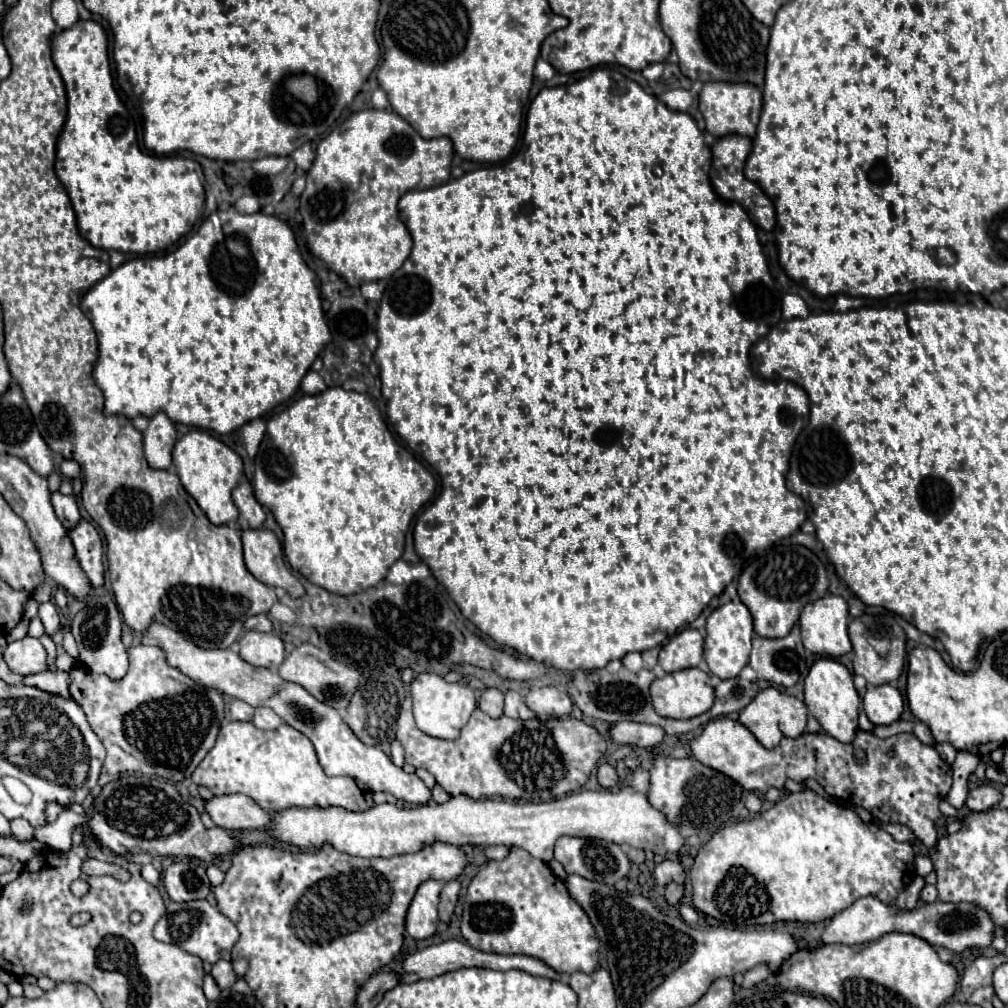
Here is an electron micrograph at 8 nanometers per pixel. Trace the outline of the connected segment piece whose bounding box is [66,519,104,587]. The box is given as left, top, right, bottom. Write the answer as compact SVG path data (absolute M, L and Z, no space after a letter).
M80 519L76 523L76 527L68 529L66 535L74 545L76 559L80 563L82 571L86 573L88 581L94 587L102 587L102 583L104 583L103 542L98 531L94 529L94 525L88 523L86 519Z

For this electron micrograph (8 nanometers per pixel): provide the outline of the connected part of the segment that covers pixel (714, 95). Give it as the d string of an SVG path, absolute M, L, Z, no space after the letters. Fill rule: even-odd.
M708 83L700 91L700 111L706 119L706 131L716 139L726 135L742 135L754 139L756 125L762 109L762 91L754 85L732 85L732 83Z

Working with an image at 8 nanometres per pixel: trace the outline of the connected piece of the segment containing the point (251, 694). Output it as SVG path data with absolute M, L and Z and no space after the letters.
M154 623L146 633L146 639L154 639L168 657L168 663L176 669L180 669L184 675L192 677L194 681L216 687L222 693L248 701L252 707L270 707L274 709L290 727L302 731L314 745L318 761L328 777L348 775L356 781L362 781L370 791L388 791L396 799L404 799L408 805L424 805L430 801L430 789L410 773L404 773L400 767L396 767L390 757L378 747L378 745L364 745L352 729L342 721L340 713L332 709L330 705L324 705L316 697L312 697L302 685L284 681L274 669L254 667L246 663L236 651L232 649L200 649L192 645L192 641L186 641L180 637L180 633Z

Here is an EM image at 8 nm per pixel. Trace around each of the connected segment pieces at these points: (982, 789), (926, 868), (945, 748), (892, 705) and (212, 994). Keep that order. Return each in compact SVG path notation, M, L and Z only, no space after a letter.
M978 785L978 787L974 787L968 793L966 807L972 809L972 811L986 811L992 805L1000 803L1000 799L1002 799L1002 793L996 787L992 787L992 785Z
M918 855L918 857L916 857L916 873L918 873L920 877L928 877L932 871L934 871L934 865L932 865L930 857Z
M934 743L936 751L940 753L940 757L946 761L946 763L954 763L954 757L956 757L956 749L952 743Z
M878 685L870 687L864 695L864 711L874 725L890 725L900 719L904 701L896 687L892 685Z
M210 973L204 975L204 993L206 993L208 1001L214 1001L214 999L220 997L220 989L218 989L218 985L216 985L216 981L212 979Z

